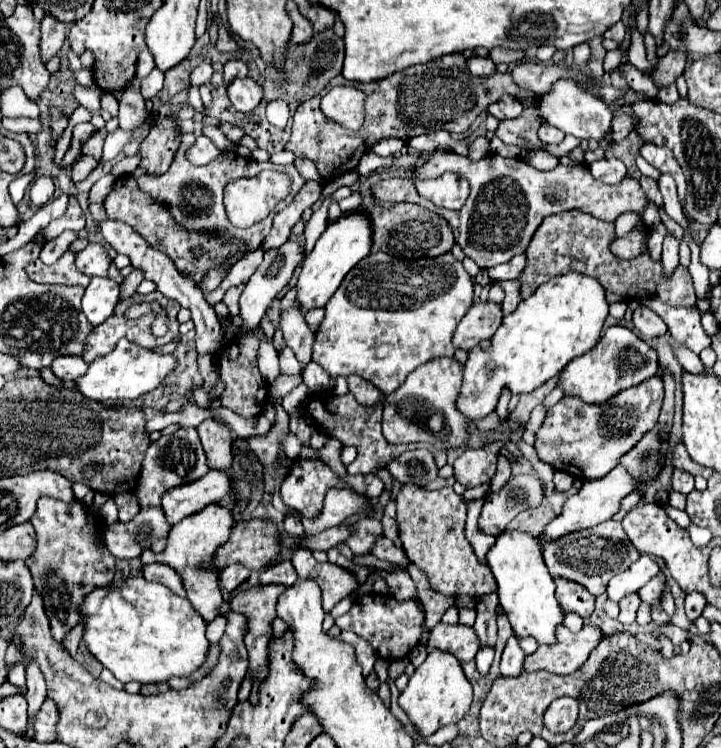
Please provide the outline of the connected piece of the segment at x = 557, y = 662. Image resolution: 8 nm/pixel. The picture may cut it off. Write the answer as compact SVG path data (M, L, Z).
M584 624L578 634L566 626L558 626L554 646L538 646L534 654L526 656L526 672L548 670L554 674L572 674L586 662L602 638L602 630L592 624Z

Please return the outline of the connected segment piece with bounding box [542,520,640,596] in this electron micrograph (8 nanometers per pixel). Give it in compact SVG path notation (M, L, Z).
M606 520L594 528L580 530L578 534L568 534L566 538L560 538L558 542L548 542L542 552L544 552L544 562L552 578L576 580L582 586L586 586L594 596L604 594L608 580L614 574L620 574L622 570L626 570L632 562L640 558L640 552L634 550L634 546L630 546L626 532L616 520Z

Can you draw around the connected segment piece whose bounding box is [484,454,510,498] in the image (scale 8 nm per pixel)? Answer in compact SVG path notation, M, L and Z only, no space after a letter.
M500 454L500 456L498 456L498 470L496 470L494 478L490 480L490 492L488 492L484 498L488 498L490 494L498 492L498 490L508 482L508 478L510 478L510 460L508 460L504 454Z

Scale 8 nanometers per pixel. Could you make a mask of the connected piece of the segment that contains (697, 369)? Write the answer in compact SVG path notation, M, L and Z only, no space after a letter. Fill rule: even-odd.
M674 348L674 354L678 358L678 362L688 370L688 372L694 372L694 374L704 374L704 364L700 362L700 358L692 352L692 350L686 350L686 348Z

